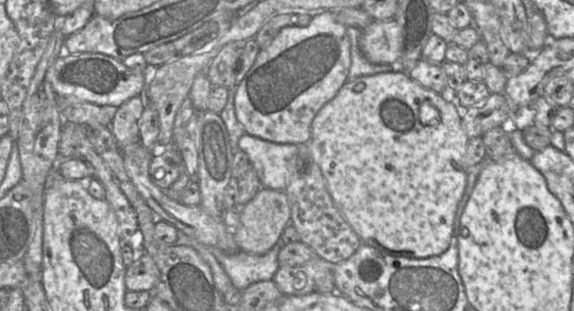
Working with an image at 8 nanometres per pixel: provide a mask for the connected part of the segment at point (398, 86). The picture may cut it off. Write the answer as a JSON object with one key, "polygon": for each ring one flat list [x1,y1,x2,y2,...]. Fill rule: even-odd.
{"polygon":[[396,71,361,76,345,82,336,96,319,110,311,124,309,147,321,169,326,189,334,205,359,236,362,244,374,246,394,257,406,258,427,258,440,255,448,249,451,244,455,214,466,187,469,169,466,167,465,155,470,138,462,126,462,113,463,110,455,102,454,97,450,96,450,93,437,94,411,79,407,72],[423,102,434,105,438,113,437,121,427,125,420,122,419,107]]}

